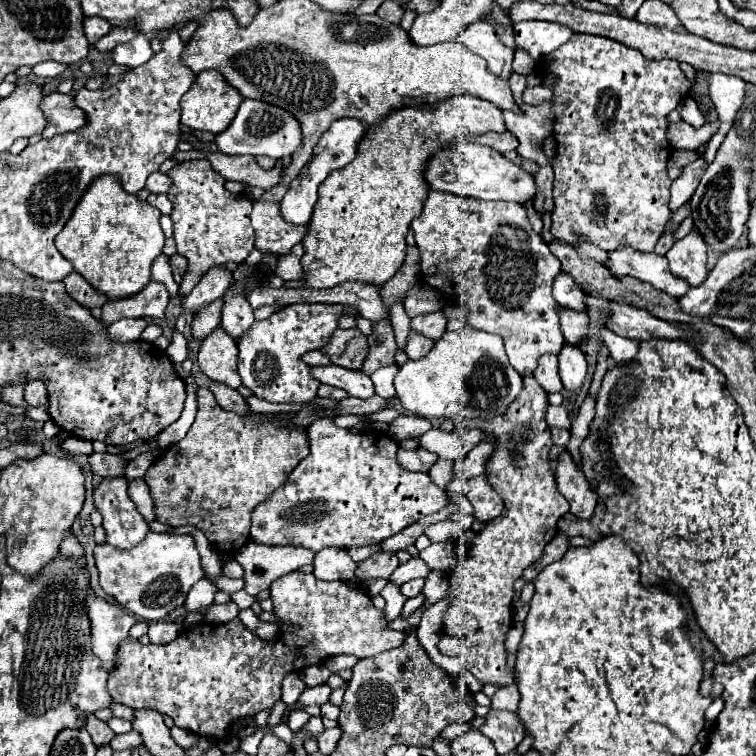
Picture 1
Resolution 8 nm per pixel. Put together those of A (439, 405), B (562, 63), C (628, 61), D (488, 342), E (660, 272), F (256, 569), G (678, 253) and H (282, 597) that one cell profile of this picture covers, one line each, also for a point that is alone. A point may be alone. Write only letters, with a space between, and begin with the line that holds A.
A D
B C
E
F
G
H

